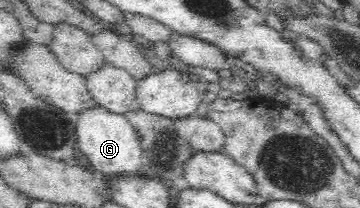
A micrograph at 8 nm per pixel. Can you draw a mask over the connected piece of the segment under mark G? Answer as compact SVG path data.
M96 104L82 108L75 114L74 122L77 146L96 169L98 176L139 173L145 162L140 138L124 114L117 114Z

